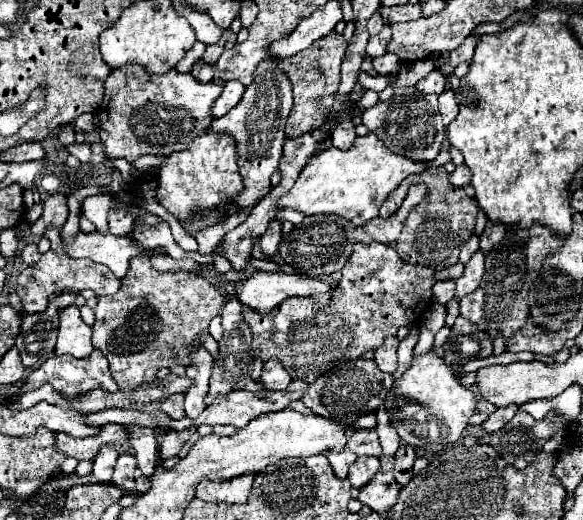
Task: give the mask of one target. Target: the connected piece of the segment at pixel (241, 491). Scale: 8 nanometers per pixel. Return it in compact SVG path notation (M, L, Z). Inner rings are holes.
M241 474L237 478L231 478L229 482L209 482L203 480L197 486L197 498L205 502L225 502L225 504L237 504L245 502L251 490L255 474Z

